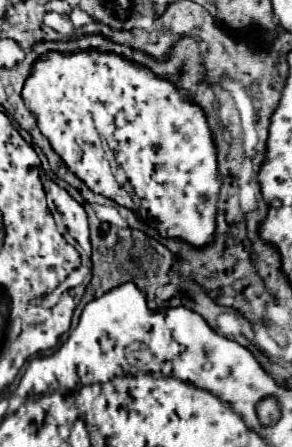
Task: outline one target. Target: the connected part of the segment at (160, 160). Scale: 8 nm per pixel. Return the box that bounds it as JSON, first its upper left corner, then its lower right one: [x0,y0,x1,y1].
[23,50,221,244]

